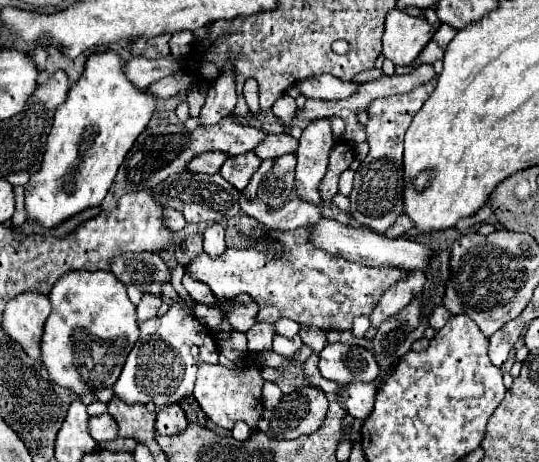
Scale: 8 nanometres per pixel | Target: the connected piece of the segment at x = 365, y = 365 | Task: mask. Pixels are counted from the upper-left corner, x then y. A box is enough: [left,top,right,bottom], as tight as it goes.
[318,344,380,384]

